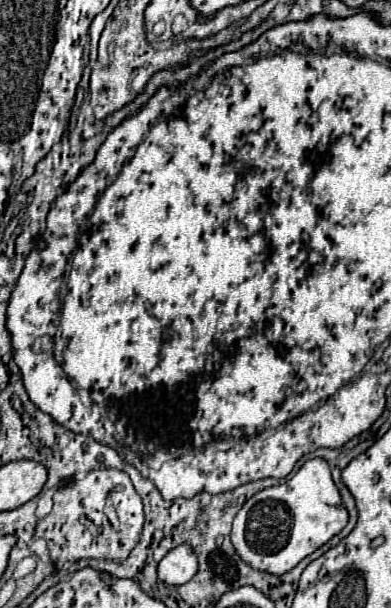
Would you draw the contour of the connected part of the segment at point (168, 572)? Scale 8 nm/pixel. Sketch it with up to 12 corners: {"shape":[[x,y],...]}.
{"shape":[[188,544],[160,560],[158,578],[170,586],[192,580],[198,562]]}

